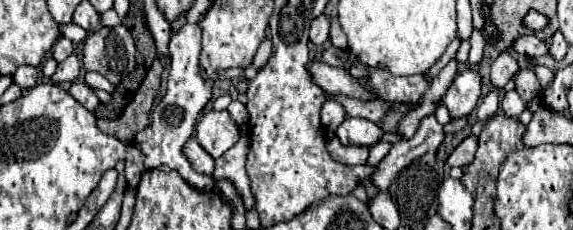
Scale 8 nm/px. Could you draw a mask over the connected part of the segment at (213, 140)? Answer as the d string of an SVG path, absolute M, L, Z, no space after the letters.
M208 111L196 125L198 143L218 159L238 141L238 127L230 119L228 111Z

